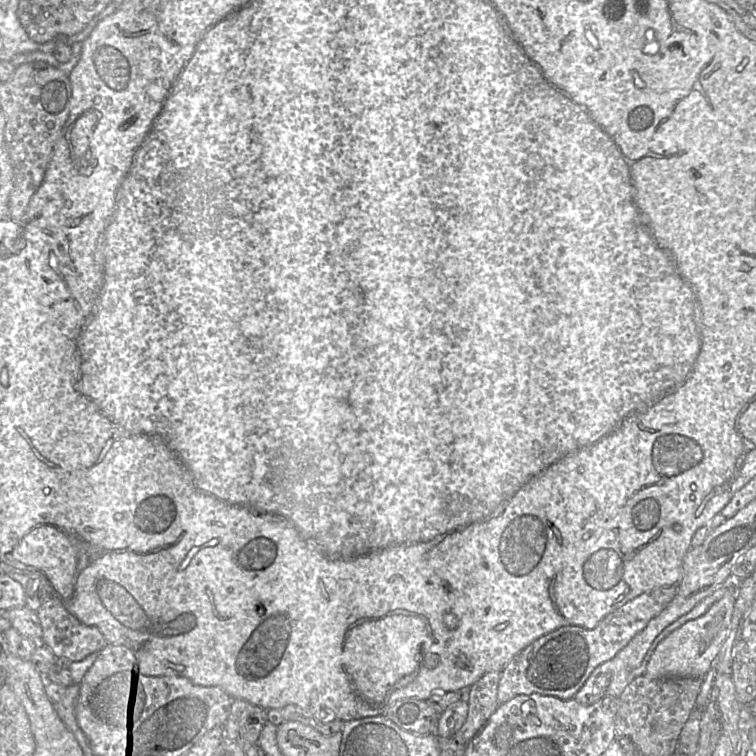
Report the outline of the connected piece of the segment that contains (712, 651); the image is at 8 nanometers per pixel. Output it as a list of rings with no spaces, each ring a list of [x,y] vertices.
[[[731,582],[727,591],[702,616],[686,622],[662,640],[654,651],[646,668],[650,679],[665,677],[695,677],[702,679],[714,666],[723,642],[729,633],[737,591],[740,582]]]

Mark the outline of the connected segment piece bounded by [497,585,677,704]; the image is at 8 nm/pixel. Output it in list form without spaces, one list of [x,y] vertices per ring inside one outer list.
[[[677,585],[653,588],[608,614],[592,629],[568,625],[536,639],[501,670],[497,689],[499,704],[520,694],[538,693],[561,700],[573,698],[592,671],[624,648],[673,600],[676,593]]]

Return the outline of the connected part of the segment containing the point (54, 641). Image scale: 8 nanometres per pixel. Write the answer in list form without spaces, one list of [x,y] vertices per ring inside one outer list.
[[[55,594],[46,599],[36,612],[42,627],[42,637],[39,642],[47,646],[57,658],[65,657],[72,662],[80,661],[94,652],[98,653],[107,644],[97,627],[80,622]]]

